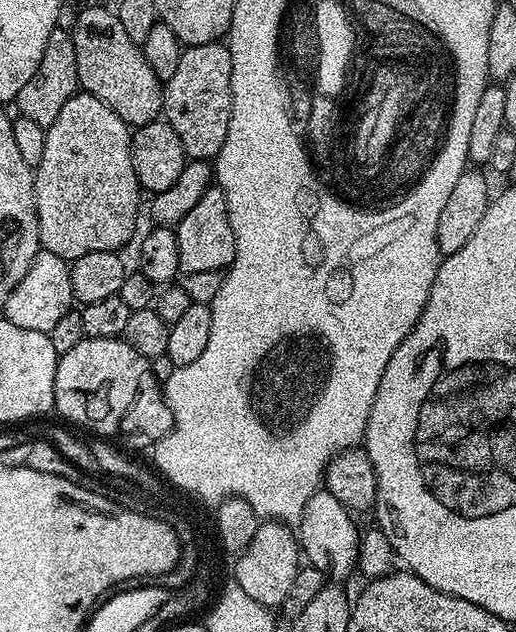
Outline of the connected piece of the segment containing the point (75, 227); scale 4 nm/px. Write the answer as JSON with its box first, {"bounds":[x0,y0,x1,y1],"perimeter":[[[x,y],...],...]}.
{"bounds":[34,92,140,260],"perimeter":[[[85,92],[76,93],[70,97],[68,104],[64,104],[64,108],[60,108],[60,116],[56,116],[56,120],[52,120],[52,124],[46,127],[44,156],[40,156],[40,164],[34,170],[34,199],[36,200],[36,212],[38,213],[38,240],[41,249],[55,253],[56,256],[67,260],[73,260],[90,252],[108,252],[109,250],[118,252],[122,250],[121,246],[133,236],[134,225],[138,222],[140,187],[136,176],[136,168],[132,164],[131,137],[132,130],[131,127],[126,125],[126,121],[120,116],[116,116],[116,112],[112,108],[108,108],[108,104],[101,102],[96,96]]]}

